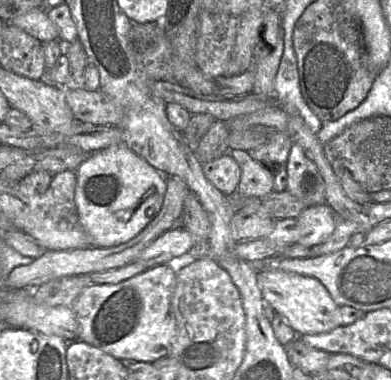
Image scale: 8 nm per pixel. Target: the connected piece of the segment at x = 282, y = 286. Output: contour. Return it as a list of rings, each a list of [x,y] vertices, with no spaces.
[[[278,269],[257,272],[257,283],[267,301],[289,323],[298,335],[329,332],[340,326],[339,306],[318,280]]]

